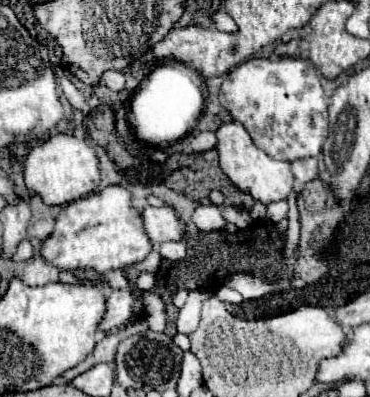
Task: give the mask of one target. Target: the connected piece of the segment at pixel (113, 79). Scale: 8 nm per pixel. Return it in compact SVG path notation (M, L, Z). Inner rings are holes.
M112 70L104 72L102 78L100 78L100 82L104 82L112 90L124 90L126 88L126 78L124 78L122 72L112 72Z

